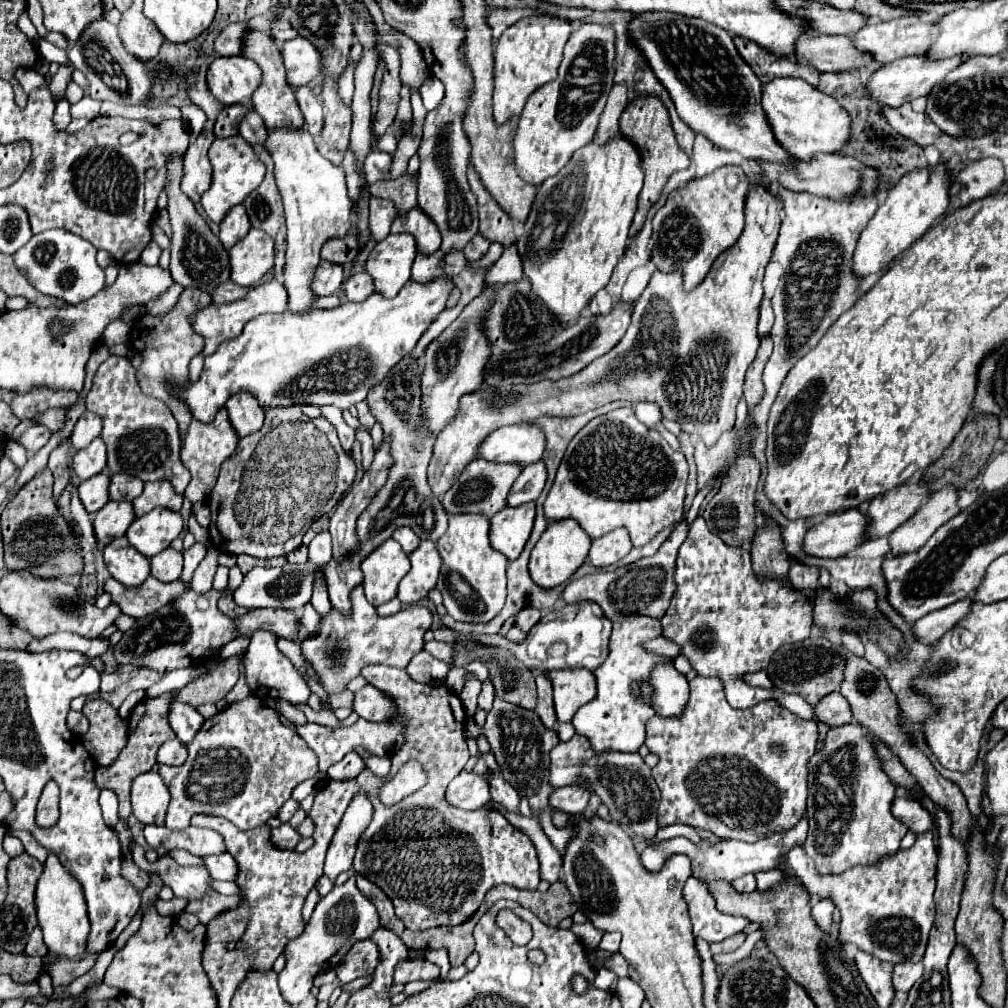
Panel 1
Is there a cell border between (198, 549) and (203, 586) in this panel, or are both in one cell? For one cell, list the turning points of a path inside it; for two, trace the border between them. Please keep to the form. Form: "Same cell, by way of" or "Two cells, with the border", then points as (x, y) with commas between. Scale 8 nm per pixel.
Two cells, with the border (189, 587), (190, 580), (192, 579), (192, 576), (194, 575), (196, 568), (199, 566), (199, 563), (206, 557), (208, 545)

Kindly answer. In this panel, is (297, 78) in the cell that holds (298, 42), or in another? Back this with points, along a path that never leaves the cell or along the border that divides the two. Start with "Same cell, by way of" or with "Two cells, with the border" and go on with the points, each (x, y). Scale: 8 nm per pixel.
Same cell, by way of (294, 57), (301, 71)

